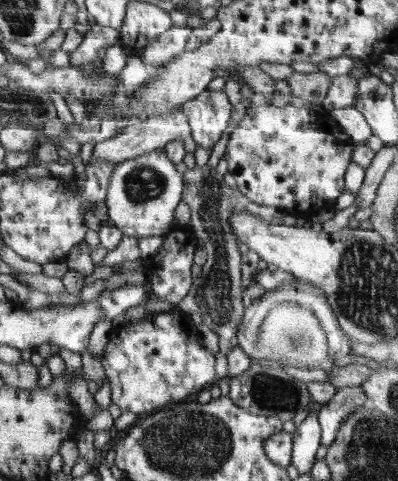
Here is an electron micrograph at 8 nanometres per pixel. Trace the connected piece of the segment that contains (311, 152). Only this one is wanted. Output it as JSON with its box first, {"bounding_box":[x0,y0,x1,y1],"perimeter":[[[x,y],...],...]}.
{"bounding_box":[224,101,356,216],"perimeter":[[[257,101],[246,108],[244,117],[229,135],[224,152],[228,171],[234,176],[237,188],[246,199],[256,205],[277,207],[297,216],[334,207],[336,200],[346,190],[344,174],[350,160],[354,161],[356,144],[345,132],[338,132],[336,128],[328,126],[320,128],[318,120],[324,120],[320,118],[320,112],[312,112],[312,108],[304,104],[280,107]]]}

